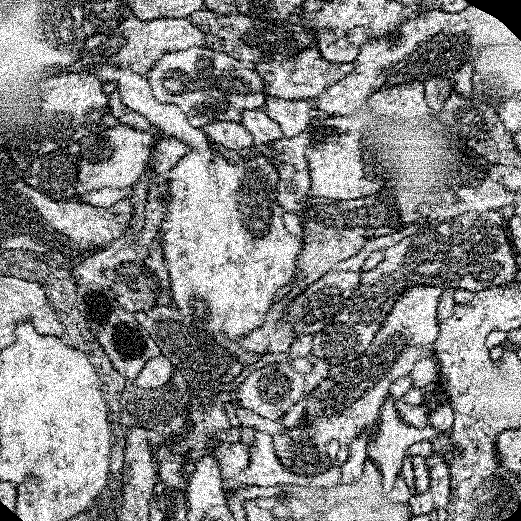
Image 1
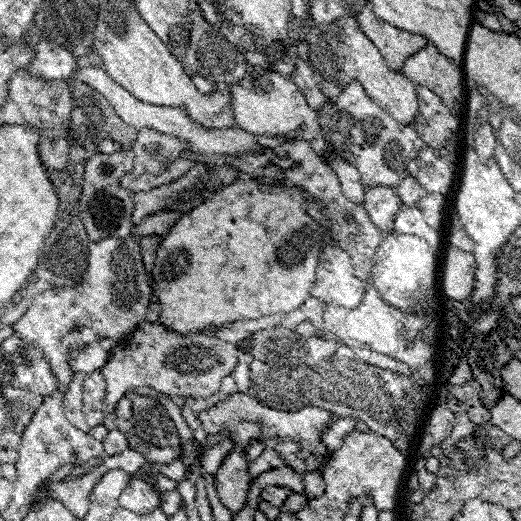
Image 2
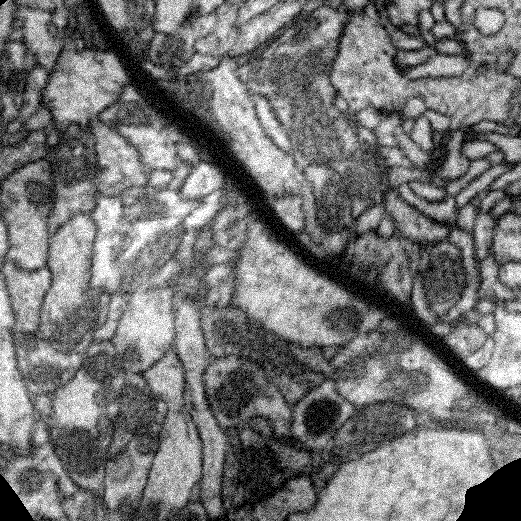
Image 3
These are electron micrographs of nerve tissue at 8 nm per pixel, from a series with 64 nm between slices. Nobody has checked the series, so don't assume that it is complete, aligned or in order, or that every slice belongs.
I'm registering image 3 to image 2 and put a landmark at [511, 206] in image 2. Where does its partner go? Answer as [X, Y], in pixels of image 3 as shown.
[65, 66]

